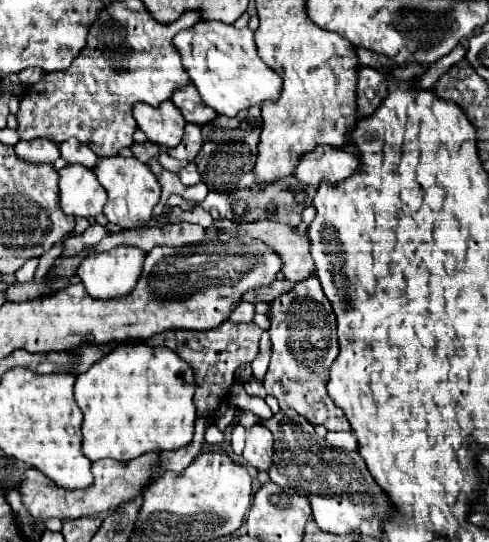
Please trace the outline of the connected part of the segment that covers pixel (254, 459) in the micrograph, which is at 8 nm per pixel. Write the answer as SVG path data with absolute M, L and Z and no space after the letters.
M254 424L246 430L246 448L244 448L244 462L260 472L268 472L272 464L272 452L274 452L274 438L272 432L262 426Z

